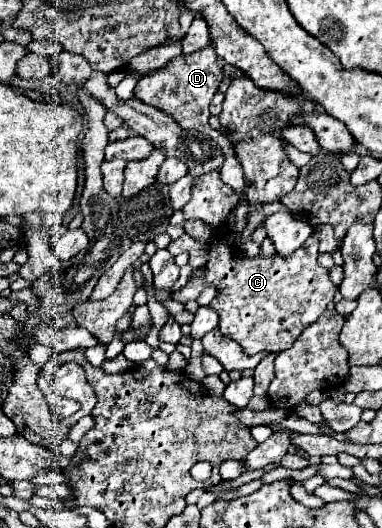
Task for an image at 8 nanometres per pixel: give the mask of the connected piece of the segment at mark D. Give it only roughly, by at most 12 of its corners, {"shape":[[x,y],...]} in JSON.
{"shape":[[215,47],[179,55],[137,83],[135,97],[225,153],[221,179],[245,183],[241,163],[209,126],[223,69]]}

